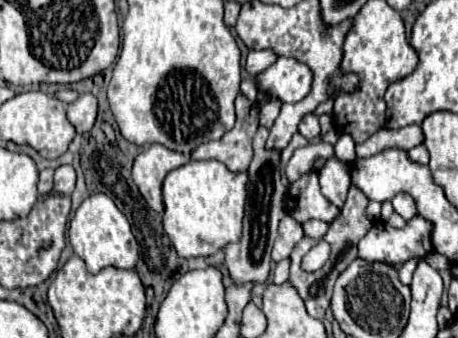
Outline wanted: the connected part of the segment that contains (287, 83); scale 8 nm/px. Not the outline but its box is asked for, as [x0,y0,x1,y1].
[255,56,313,102]

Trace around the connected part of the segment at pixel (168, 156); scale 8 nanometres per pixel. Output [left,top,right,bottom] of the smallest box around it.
[133,144,187,214]

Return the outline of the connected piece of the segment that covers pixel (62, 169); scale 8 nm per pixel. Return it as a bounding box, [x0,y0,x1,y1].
[55,166,75,194]

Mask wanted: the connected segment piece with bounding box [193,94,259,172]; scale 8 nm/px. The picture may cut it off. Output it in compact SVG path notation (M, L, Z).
M239 94L235 100L237 122L235 122L233 130L225 132L225 136L221 140L201 144L193 152L193 158L195 160L219 160L231 172L247 170L247 166L253 158L251 138L259 126L255 106L257 106L255 102L249 102L245 96Z

